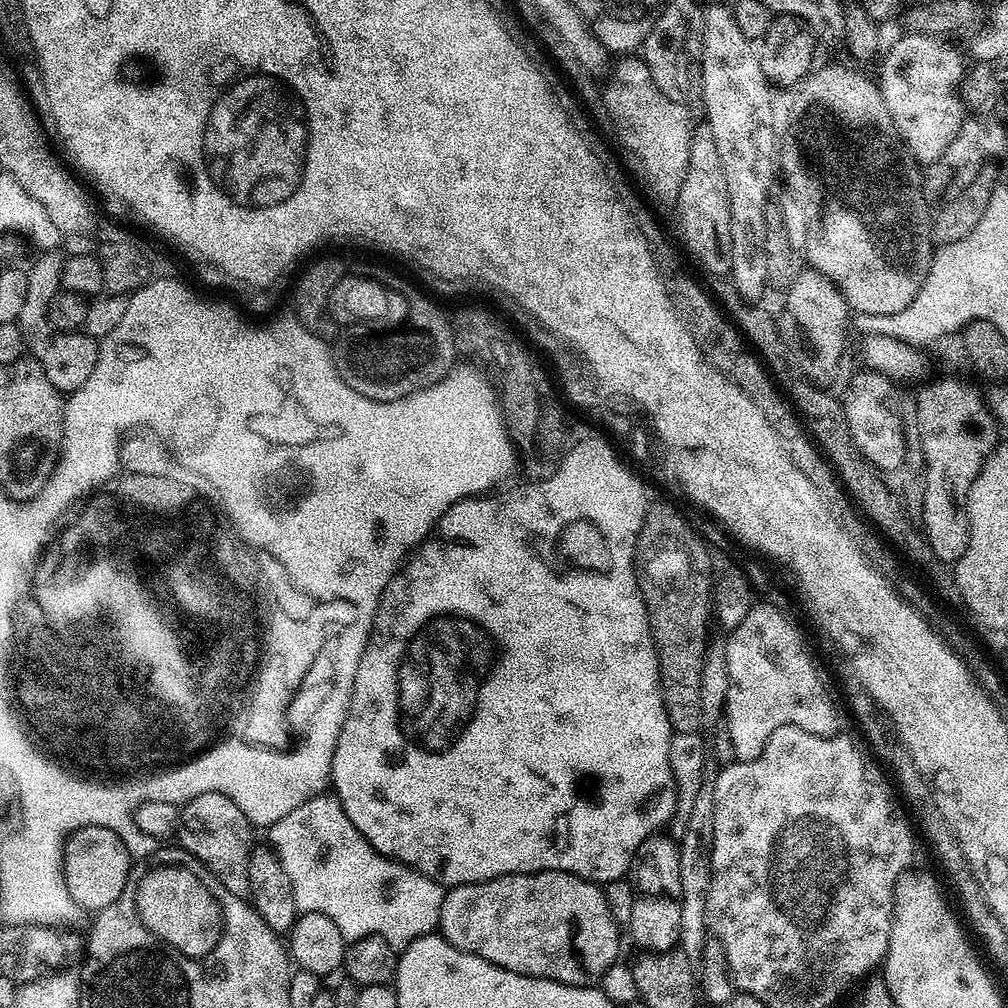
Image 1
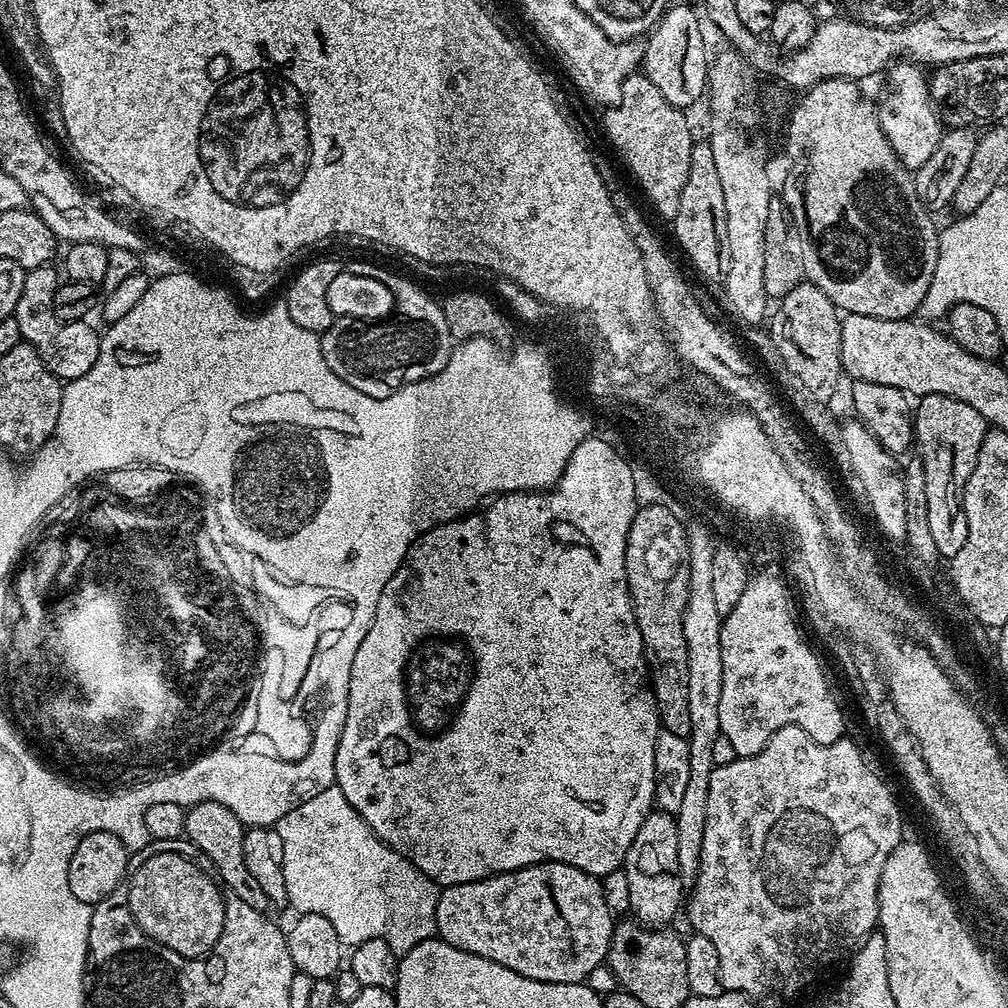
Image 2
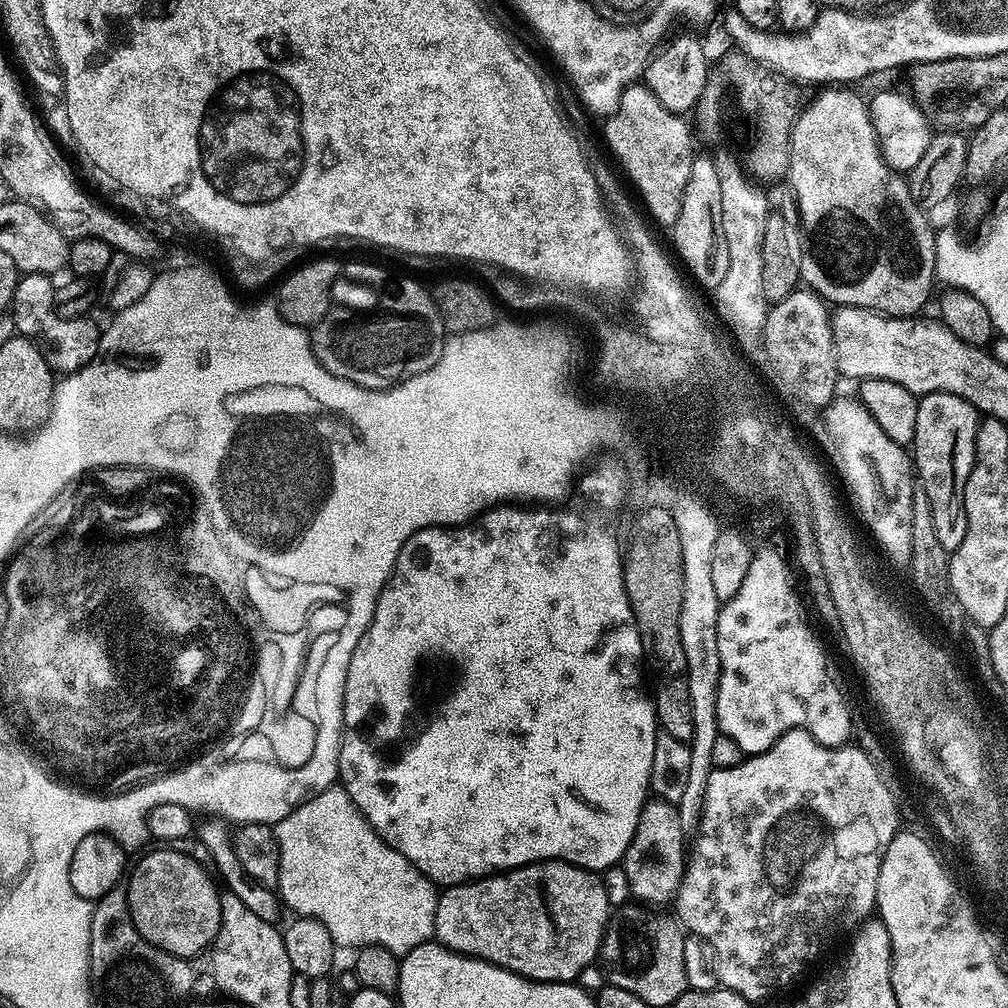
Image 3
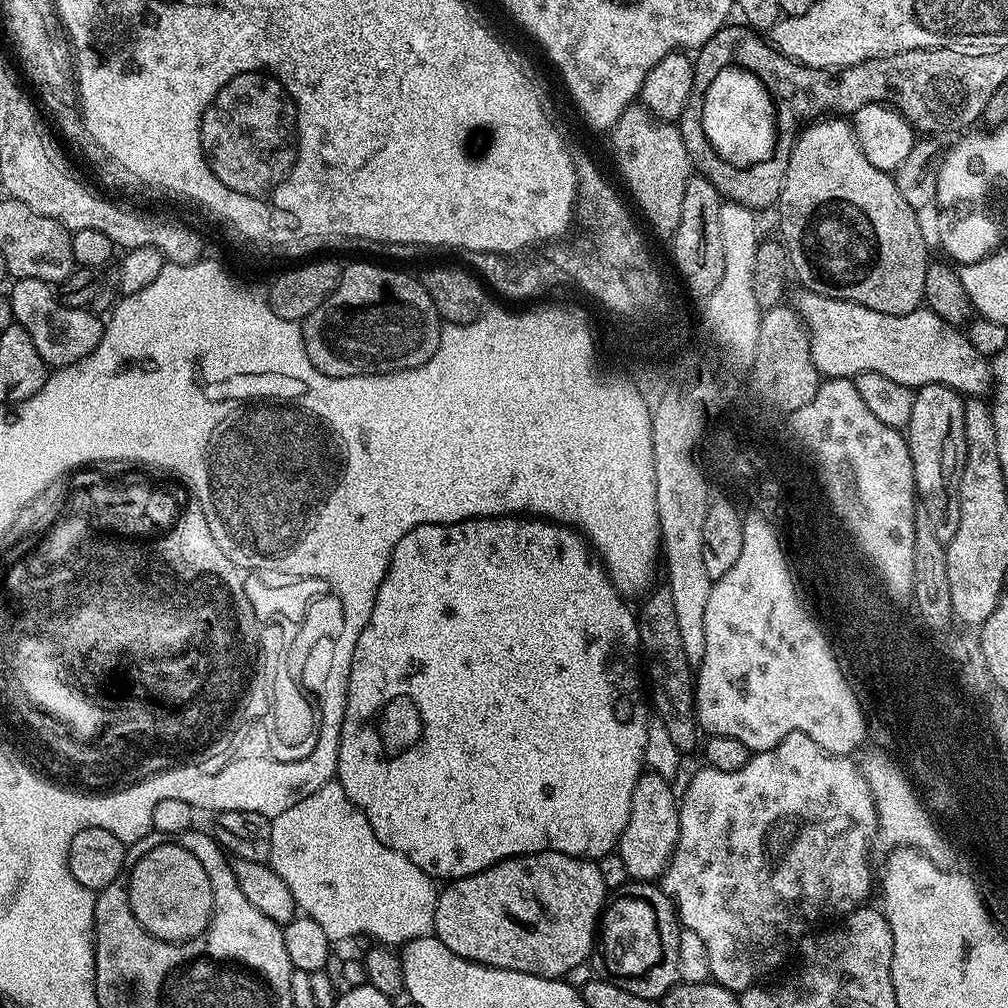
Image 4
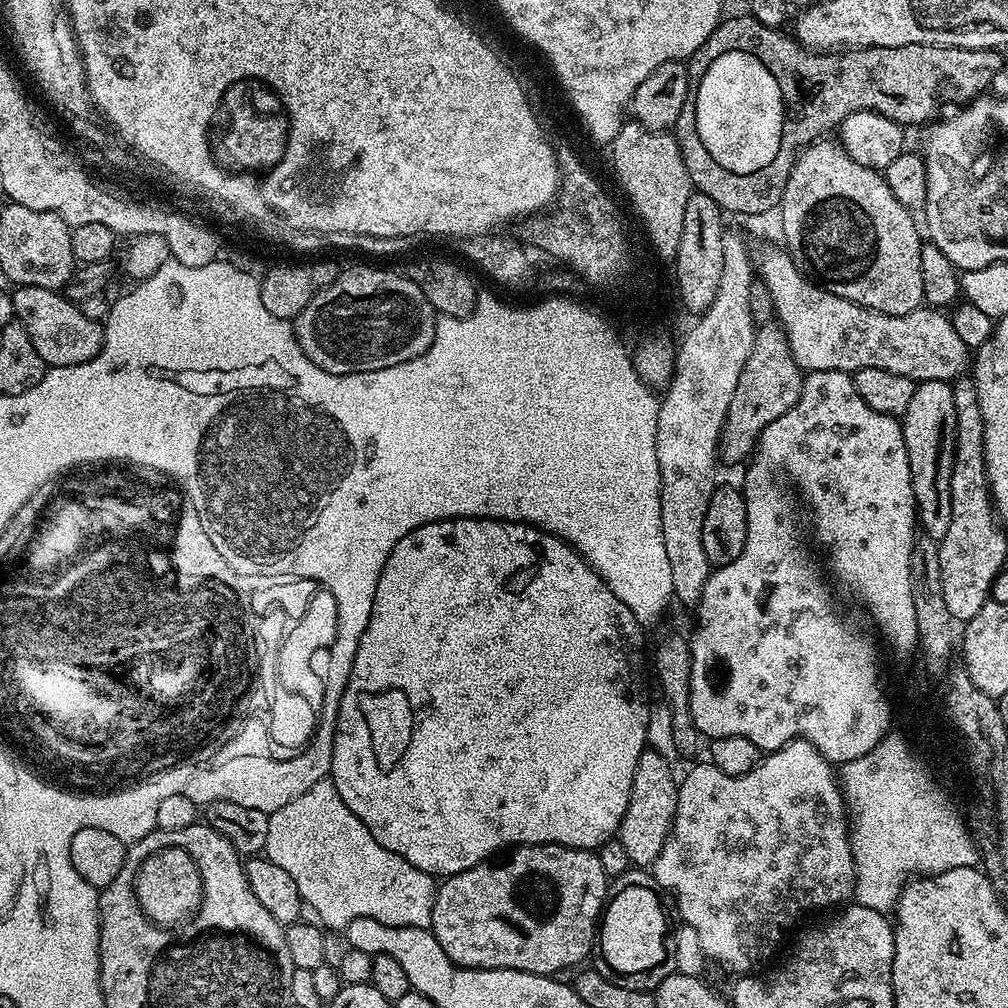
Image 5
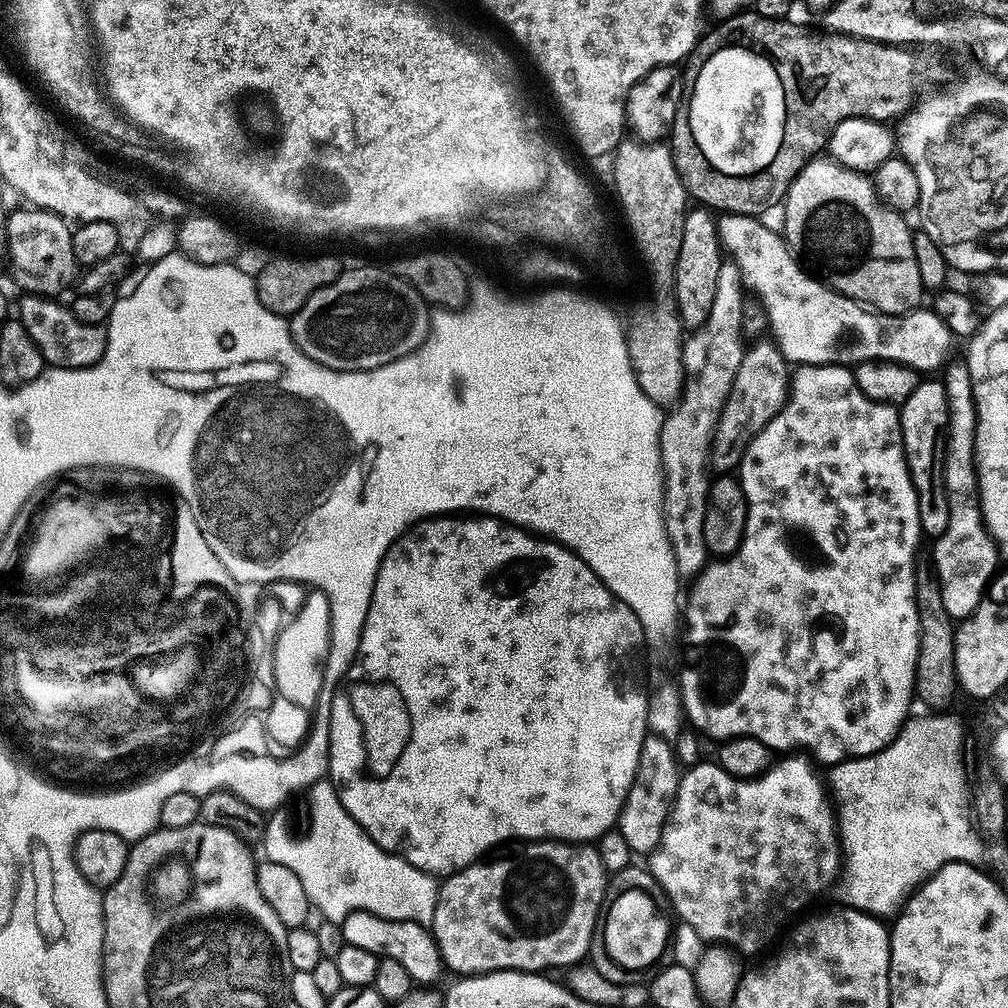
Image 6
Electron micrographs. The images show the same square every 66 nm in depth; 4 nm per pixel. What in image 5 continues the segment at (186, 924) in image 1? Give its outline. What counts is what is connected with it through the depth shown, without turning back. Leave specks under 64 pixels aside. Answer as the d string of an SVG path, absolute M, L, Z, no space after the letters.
M164 848L148 857L136 870L135 892L139 906L152 923L174 926L188 914L193 915L200 907L203 896L201 876L197 864L184 848Z

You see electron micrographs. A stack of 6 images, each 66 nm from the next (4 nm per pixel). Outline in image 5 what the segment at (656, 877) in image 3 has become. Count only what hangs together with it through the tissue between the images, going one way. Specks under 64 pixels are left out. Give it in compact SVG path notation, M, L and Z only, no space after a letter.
M645 750L638 758L638 766L634 770L630 802L620 823L618 839L622 846L626 846L629 861L636 866L651 866L658 858L658 854L662 854L662 846L672 833L680 790L678 776L672 773L668 760L667 755Z

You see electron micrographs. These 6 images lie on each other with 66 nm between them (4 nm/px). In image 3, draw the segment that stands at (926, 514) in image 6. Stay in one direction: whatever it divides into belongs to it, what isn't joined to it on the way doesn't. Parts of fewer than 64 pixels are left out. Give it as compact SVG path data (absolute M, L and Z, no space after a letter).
M931 392L918 400L918 422L914 422L914 438L910 445L910 455L914 461L914 472L918 477L919 487L930 498L930 514L934 518L934 530L942 550L949 554L962 546L962 538L966 538L966 506L964 491L966 478L970 478L970 470L974 466L976 453L976 426L978 413L976 407L966 402L958 394L949 392Z

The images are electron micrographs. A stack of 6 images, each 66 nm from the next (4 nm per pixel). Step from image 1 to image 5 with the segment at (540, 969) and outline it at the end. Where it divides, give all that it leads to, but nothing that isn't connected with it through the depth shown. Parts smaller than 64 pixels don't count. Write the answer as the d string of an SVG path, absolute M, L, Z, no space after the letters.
M521 844L501 851L495 858L474 866L457 876L449 876L437 887L436 901L432 907L433 936L438 938L442 950L446 950L449 960L460 968L509 968L519 972L529 972L535 976L552 976L564 966L579 965L584 955L594 948L594 937L598 932L598 921L608 898L609 876L602 870L602 862L595 851L587 848L567 848L557 844Z

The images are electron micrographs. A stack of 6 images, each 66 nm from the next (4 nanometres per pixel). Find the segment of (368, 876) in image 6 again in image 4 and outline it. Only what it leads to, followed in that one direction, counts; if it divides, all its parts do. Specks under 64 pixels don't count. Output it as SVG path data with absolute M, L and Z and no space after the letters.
M333 778L330 782L326 782L326 786L314 790L314 794L310 794L310 798L302 798L302 802L290 806L290 810L275 816L272 820L268 864L278 874L278 878L282 878L282 882L286 882L286 886L290 886L290 894L294 894L294 902L297 909L303 915L314 918L314 922L318 922L318 926L322 926L322 930L326 930L328 939L333 942L348 940L351 936L368 935L376 939L373 941L379 942L384 946L403 946L409 940L417 940L423 936L431 936L435 933L436 923L434 922L434 914L436 913L438 888L434 883L433 877L427 876L421 868L414 866L414 862L410 862L402 854L390 850L390 846L386 846L377 838L370 826L370 822L366 818L366 814L358 806L354 806L354 802L346 794L344 787L340 785L339 779Z

